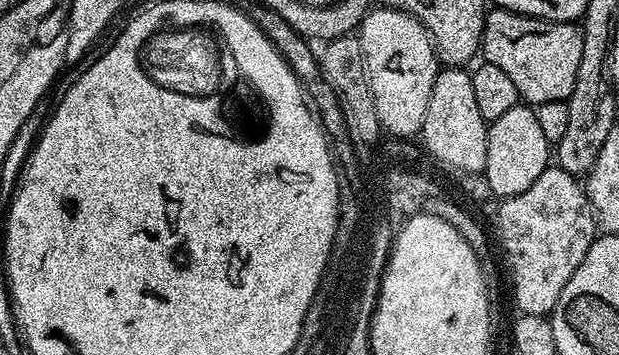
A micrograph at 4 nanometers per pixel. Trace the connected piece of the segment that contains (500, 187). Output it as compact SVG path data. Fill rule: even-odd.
M530 106L509 109L501 117L490 120L487 128L487 165L485 174L496 197L525 193L549 166L552 144L545 141L545 132ZM548 158L548 159L547 159Z

